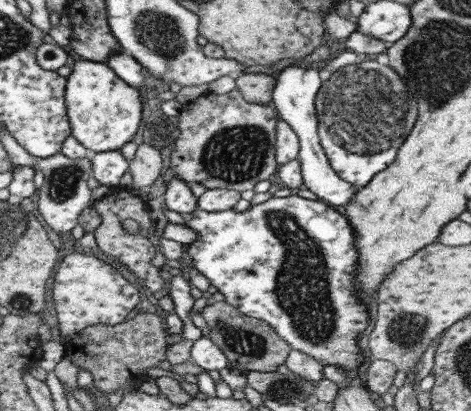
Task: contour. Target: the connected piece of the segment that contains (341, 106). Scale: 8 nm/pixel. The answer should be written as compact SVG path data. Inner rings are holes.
M347 49L338 53L334 61L326 61L326 67L334 69L331 76L321 83L315 95L318 141L334 173L356 188L367 185L373 175L386 169L395 160L396 149L404 141L417 116L417 105L402 78L388 66L374 60L365 60L364 55ZM388 135L396 135L392 147L388 147Z

